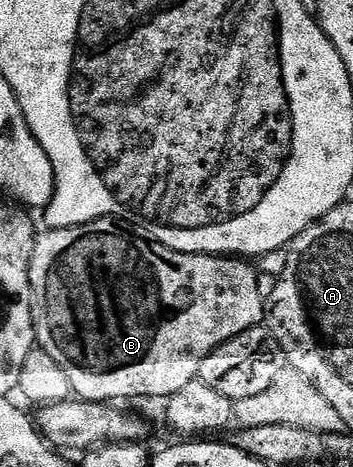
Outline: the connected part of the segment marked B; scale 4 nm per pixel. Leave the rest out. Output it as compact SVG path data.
M102 219L86 225L76 225L66 229L46 228L35 243L35 251L31 255L31 287L33 299L39 312L36 314L37 345L63 371L67 371L67 379L71 379L74 394L82 401L99 401L102 403L125 403L128 397L161 397L168 399L181 390L187 383L198 380L201 376L203 359L211 355L223 343L235 339L235 335L243 335L243 331L258 328L267 317L267 297L261 293L261 281L258 270L253 269L248 260L232 255L215 253L184 253L169 249L149 236L144 229L132 224L122 223L117 219Z

